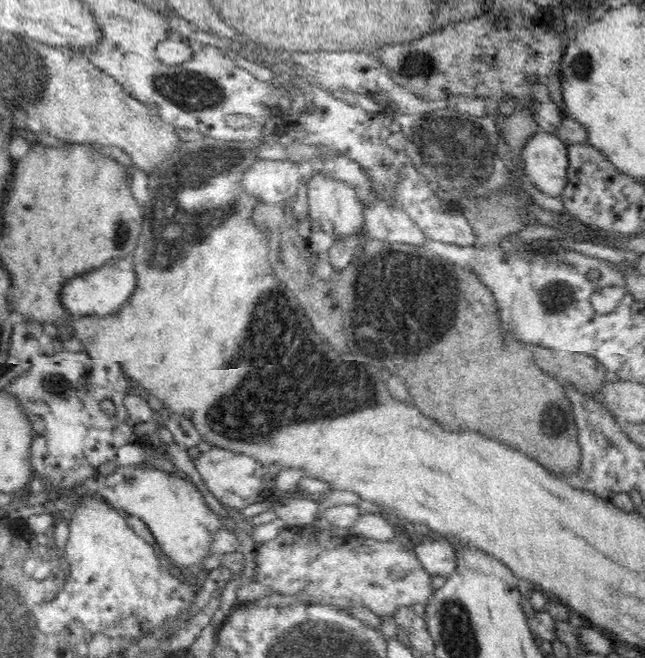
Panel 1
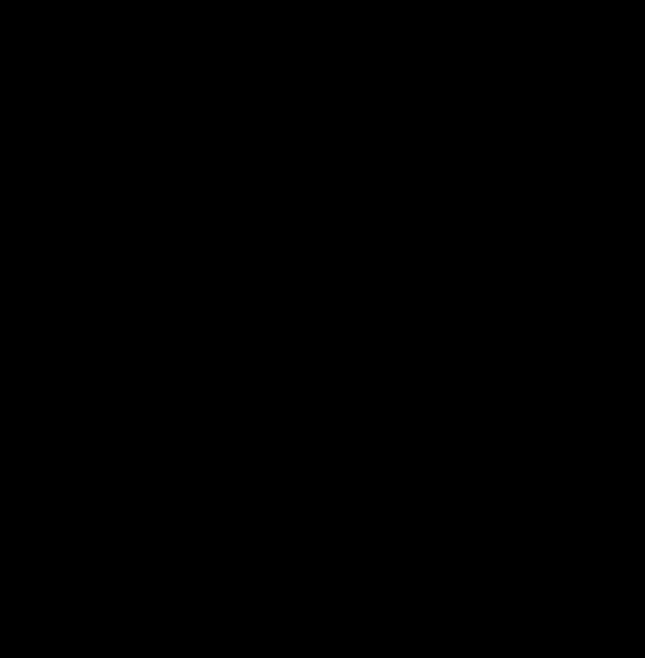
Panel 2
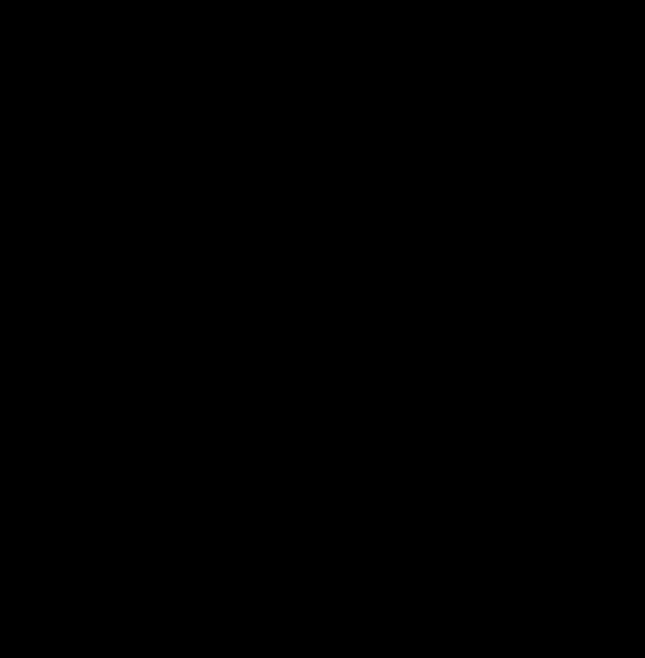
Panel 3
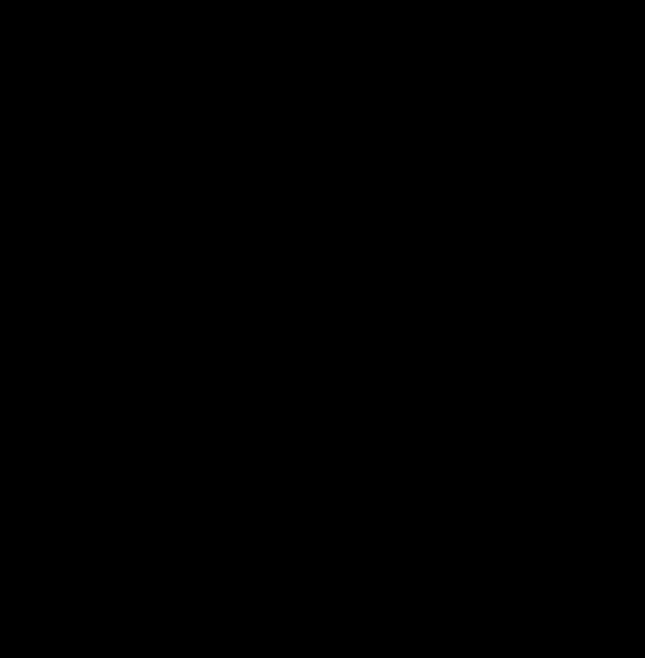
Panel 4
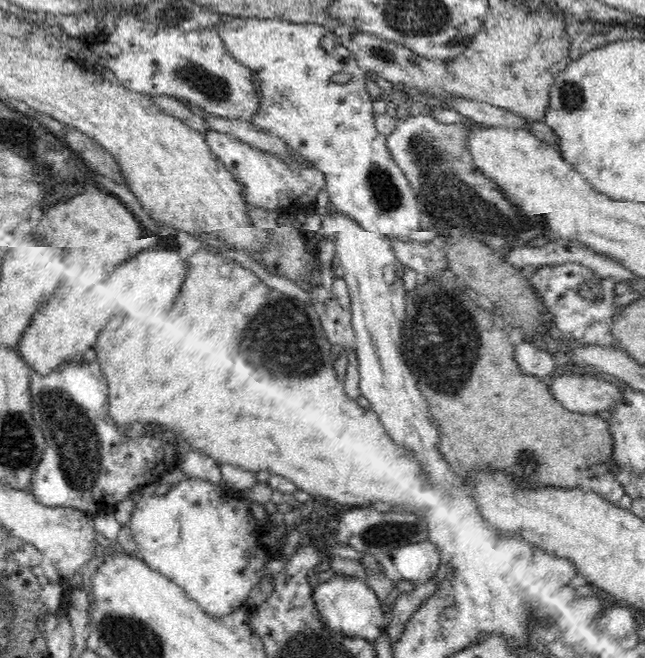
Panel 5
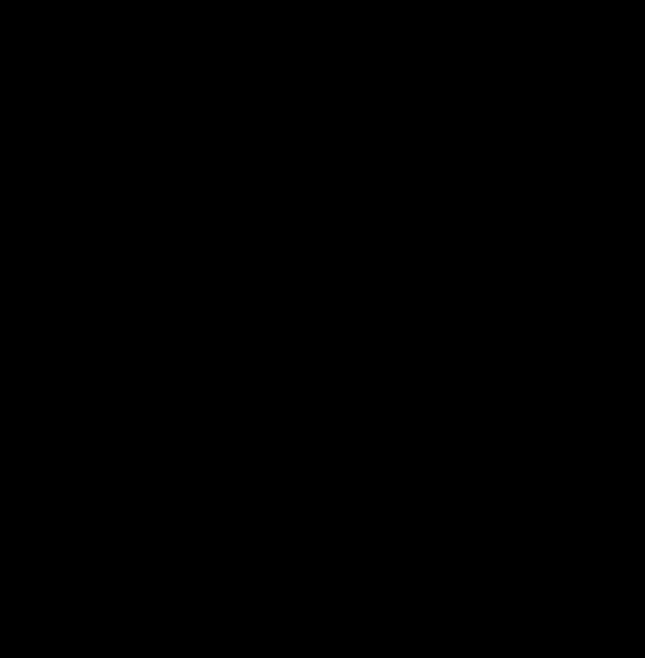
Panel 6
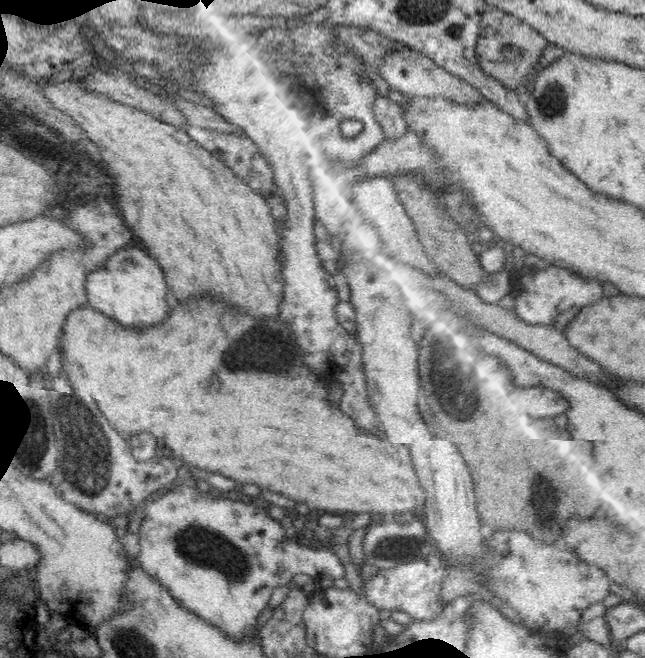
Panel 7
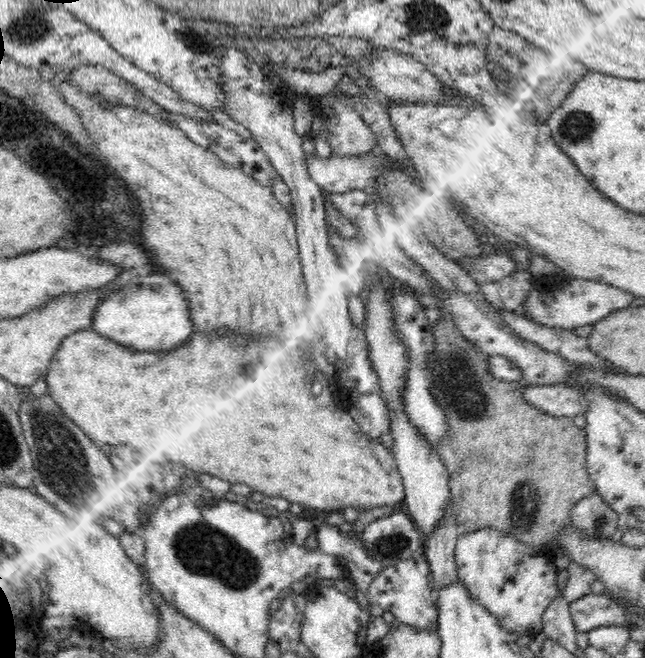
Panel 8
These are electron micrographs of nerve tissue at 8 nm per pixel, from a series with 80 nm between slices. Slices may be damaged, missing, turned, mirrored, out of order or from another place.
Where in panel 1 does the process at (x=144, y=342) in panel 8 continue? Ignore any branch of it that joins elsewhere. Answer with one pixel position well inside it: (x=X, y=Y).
(x=102, y=292)

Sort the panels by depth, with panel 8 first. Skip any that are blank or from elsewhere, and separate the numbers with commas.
8, 7, 5, 1

